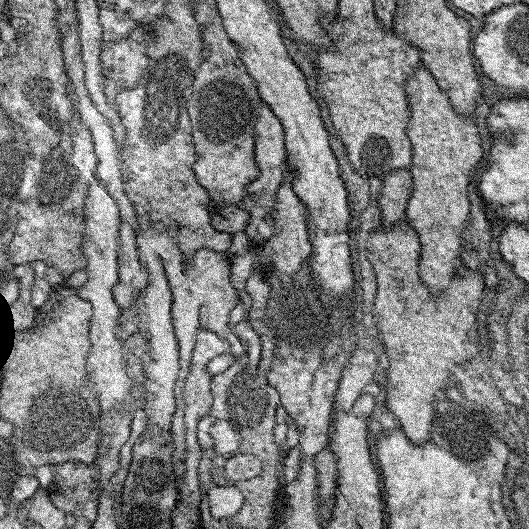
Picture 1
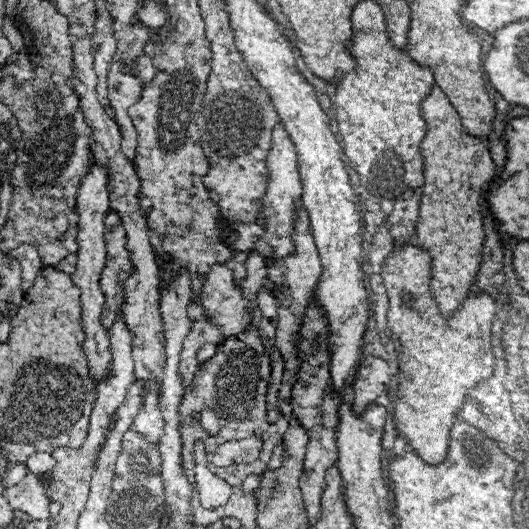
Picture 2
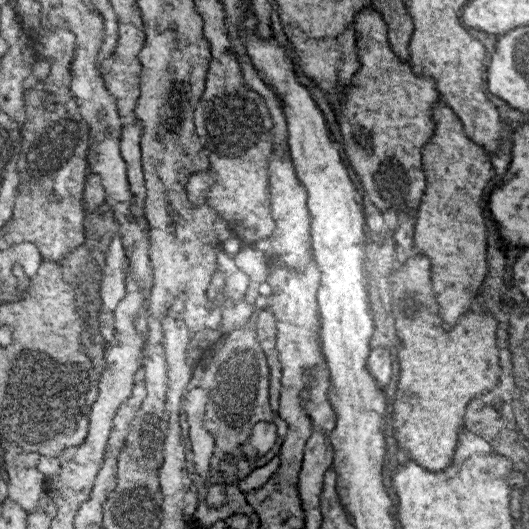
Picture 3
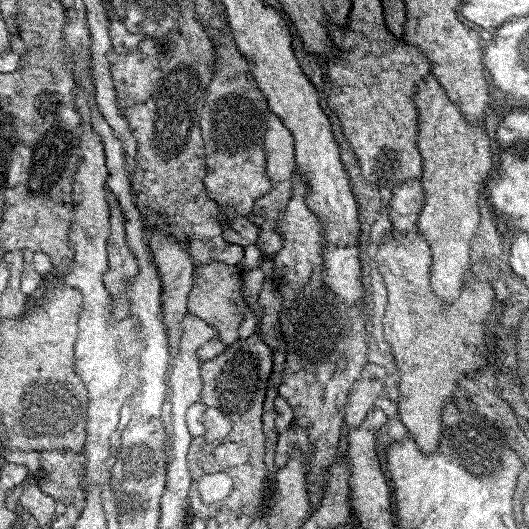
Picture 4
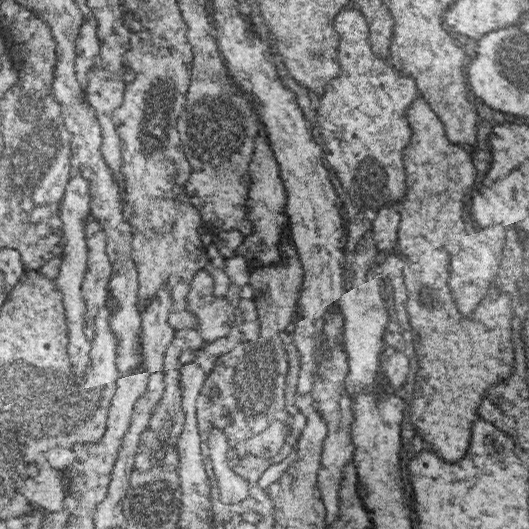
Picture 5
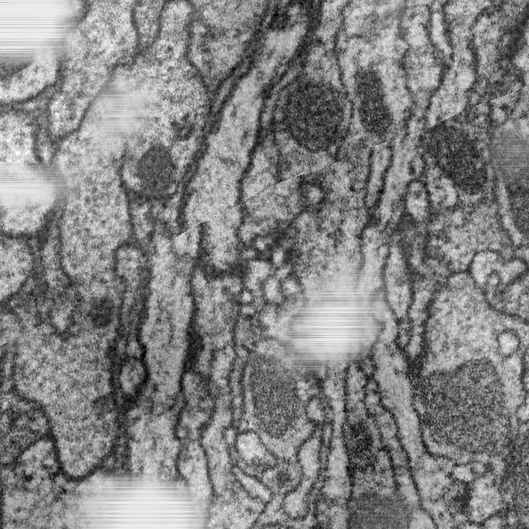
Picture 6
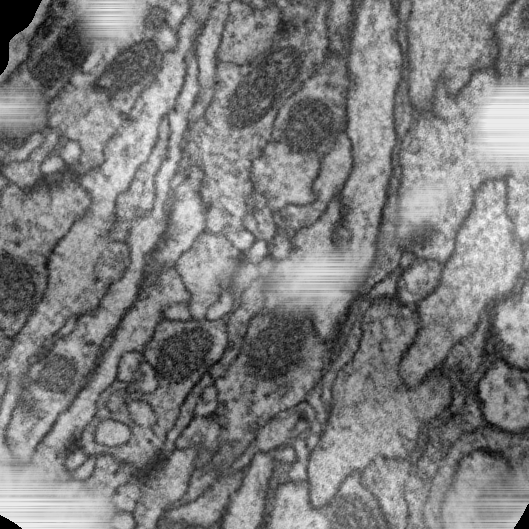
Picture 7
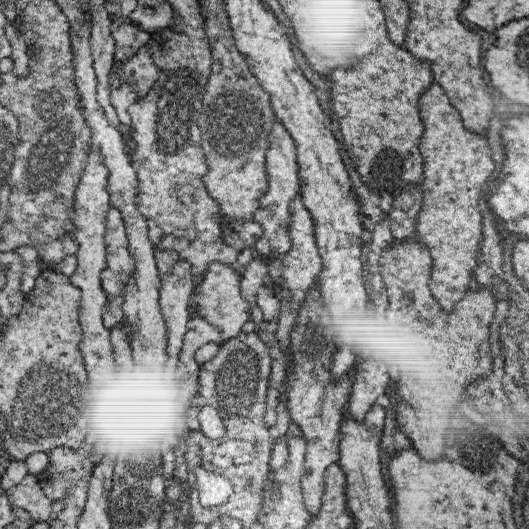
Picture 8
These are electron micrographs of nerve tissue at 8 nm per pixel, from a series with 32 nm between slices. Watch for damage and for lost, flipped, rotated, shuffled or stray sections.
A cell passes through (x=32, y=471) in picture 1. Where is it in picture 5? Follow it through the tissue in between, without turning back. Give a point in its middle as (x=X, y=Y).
(x=59, y=458)

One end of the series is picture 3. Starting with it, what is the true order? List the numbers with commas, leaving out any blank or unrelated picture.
3, 6, 5, 2, 8, 1, 4, 7

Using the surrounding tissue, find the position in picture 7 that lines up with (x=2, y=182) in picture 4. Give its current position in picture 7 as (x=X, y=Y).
(x=77, y=63)

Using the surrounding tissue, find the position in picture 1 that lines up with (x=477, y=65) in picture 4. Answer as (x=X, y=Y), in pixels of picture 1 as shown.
(x=466, y=52)

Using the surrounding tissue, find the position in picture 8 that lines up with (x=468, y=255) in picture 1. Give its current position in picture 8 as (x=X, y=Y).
(x=479, y=268)

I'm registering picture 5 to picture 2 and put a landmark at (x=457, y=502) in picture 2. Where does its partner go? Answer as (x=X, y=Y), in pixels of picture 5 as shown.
(x=475, y=497)

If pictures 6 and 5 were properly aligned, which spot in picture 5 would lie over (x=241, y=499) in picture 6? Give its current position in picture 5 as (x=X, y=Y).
(x=287, y=485)

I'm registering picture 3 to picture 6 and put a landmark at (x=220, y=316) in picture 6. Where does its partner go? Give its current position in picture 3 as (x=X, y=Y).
(x=290, y=307)

